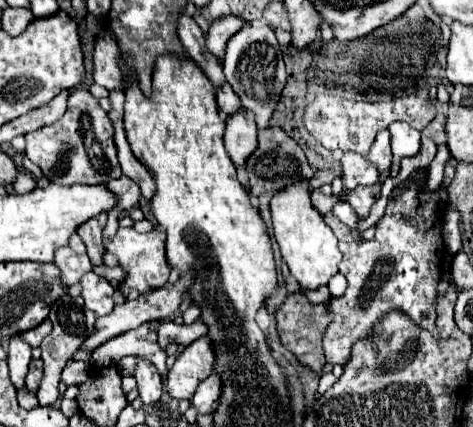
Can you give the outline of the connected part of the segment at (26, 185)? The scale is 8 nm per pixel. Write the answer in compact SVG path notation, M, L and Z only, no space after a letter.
M19 172L19 174L17 174L17 178L15 178L15 182L13 182L13 188L15 188L15 192L17 192L17 194L31 192L35 186L37 186L37 182L35 182L29 174L25 174L25 172Z

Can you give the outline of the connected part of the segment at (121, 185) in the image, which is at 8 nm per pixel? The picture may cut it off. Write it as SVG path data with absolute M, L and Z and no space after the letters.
M121 176L121 178L117 178L117 180L111 180L111 182L107 182L105 186L107 186L109 192L113 192L113 194L117 196L115 208L111 208L111 210L107 212L107 214L109 214L109 222L107 222L105 230L103 230L103 236L113 236L113 232L117 232L117 228L119 228L119 224L117 224L119 216L137 204L137 200L139 200L139 196L141 196L141 190L139 190L137 184L133 184L133 180L129 180L127 176Z

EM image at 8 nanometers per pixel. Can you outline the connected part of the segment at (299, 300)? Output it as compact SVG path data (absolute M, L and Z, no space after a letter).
M297 292L291 294L285 304L277 310L277 330L281 336L281 344L291 350L301 364L309 366L311 370L323 370L325 366L325 356L323 356L323 348L321 348L321 336L325 332L329 324L329 314L327 314L327 304L311 304L305 294Z

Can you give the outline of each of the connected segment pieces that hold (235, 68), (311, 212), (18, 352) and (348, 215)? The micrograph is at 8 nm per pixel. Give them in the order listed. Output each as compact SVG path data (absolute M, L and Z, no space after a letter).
M263 20L245 24L227 44L223 58L223 72L227 82L233 86L235 94L241 98L243 106L255 114L257 126L265 128L275 110L275 104L279 102L287 78L283 56L279 52L279 42L275 38L273 28Z
M307 182L297 184L297 188L285 188L285 192L277 192L271 198L271 218L273 234L281 248L281 256L301 288L315 290L321 285L327 285L330 278L339 272L337 266L343 254L337 246L335 234L323 222L323 216L311 206Z
M19 334L11 338L11 344L9 344L9 358L7 358L7 364L9 364L9 374L11 374L11 382L13 386L19 390L25 386L25 376L27 376L27 368L29 368L29 362L31 362L31 348L29 344L25 344Z
M337 202L331 212L333 212L335 218L339 218L339 220L341 220L343 224L347 224L349 228L357 228L357 214L353 212L353 208L349 208L349 204Z

